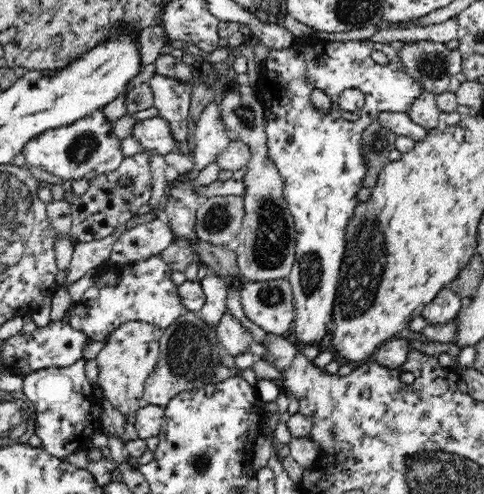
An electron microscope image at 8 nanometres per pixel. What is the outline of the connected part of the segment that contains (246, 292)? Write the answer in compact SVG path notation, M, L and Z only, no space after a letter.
M288 277L264 280L264 282L244 282L239 287L239 294L244 315L267 333L285 336L294 327L295 302Z

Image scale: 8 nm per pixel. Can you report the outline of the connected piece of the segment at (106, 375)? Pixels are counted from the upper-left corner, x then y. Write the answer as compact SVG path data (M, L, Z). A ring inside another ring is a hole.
M130 320L112 330L96 356L97 384L108 399L125 417L132 416L144 405L143 384L159 360L159 342L163 329L149 322Z

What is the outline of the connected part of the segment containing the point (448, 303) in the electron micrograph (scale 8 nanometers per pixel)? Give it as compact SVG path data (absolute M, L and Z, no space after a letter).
M450 286L438 291L438 294L423 307L421 315L427 324L442 324L452 320L460 311L462 297L456 294Z

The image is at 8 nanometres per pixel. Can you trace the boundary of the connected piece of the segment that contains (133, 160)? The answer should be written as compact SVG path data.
M148 153L134 154L124 158L122 164L113 172L96 177L87 192L72 200L72 231L76 241L90 242L102 240L114 230L133 218L141 206L151 197L152 175Z

